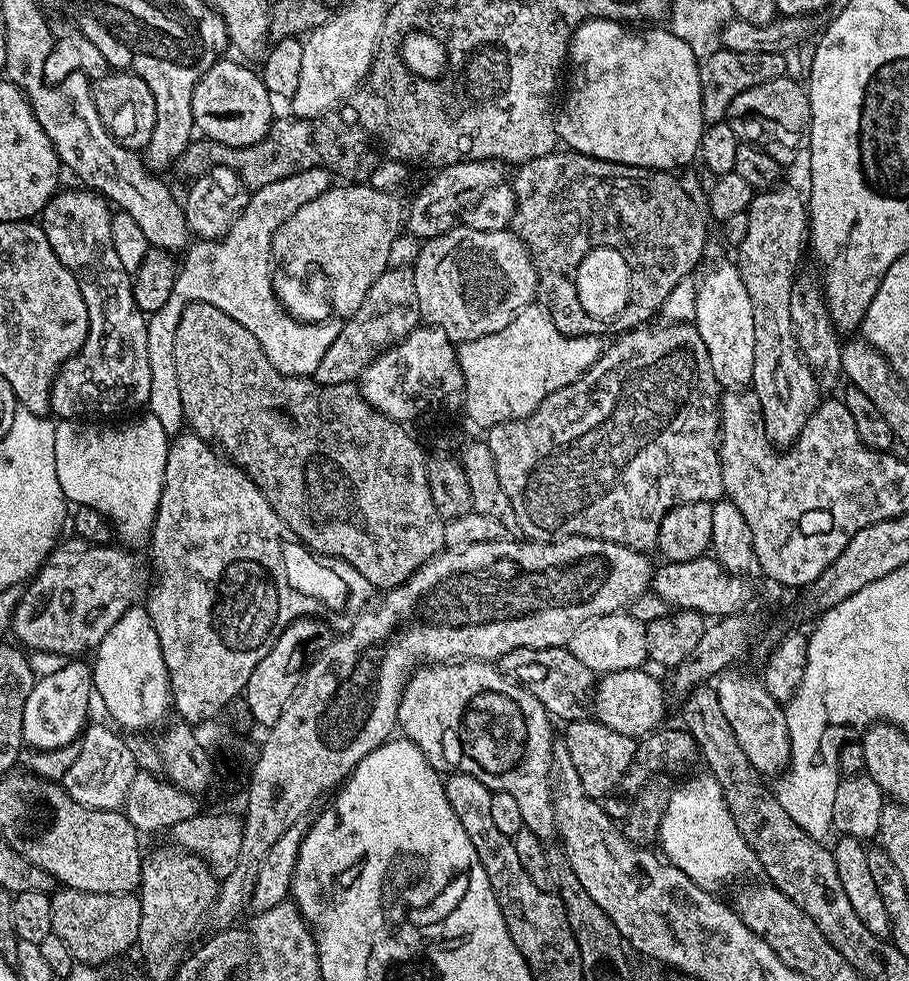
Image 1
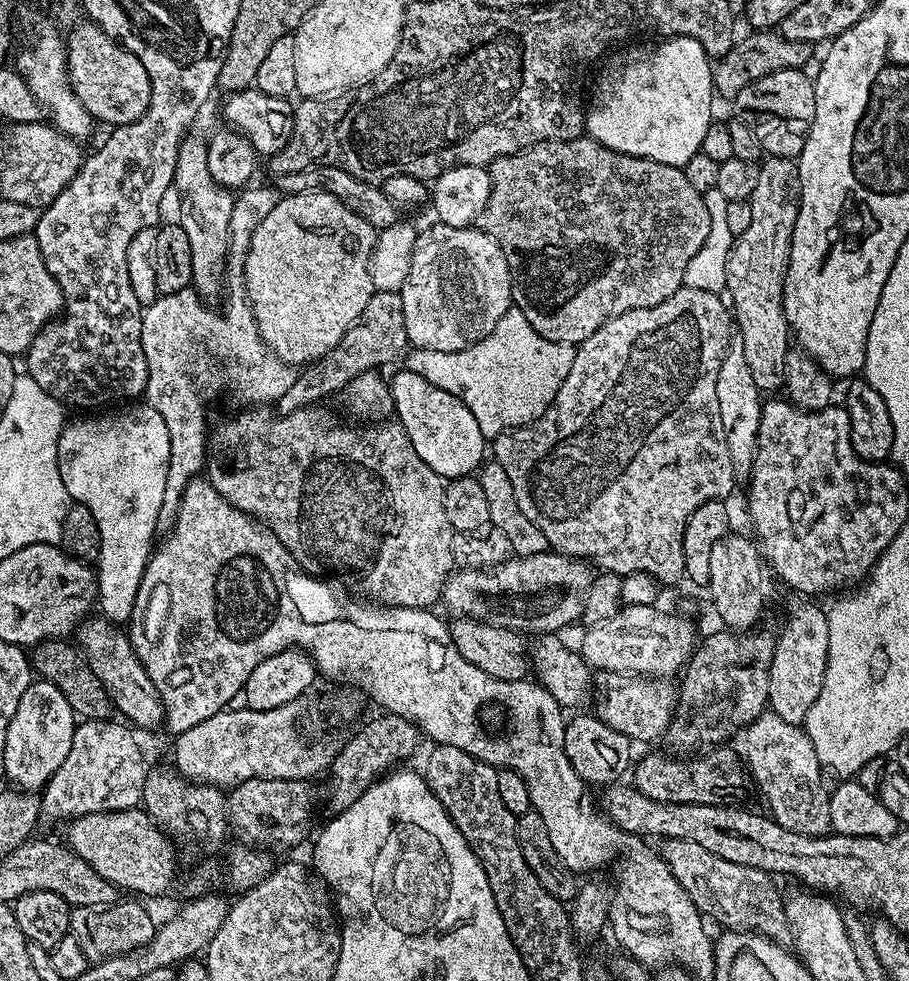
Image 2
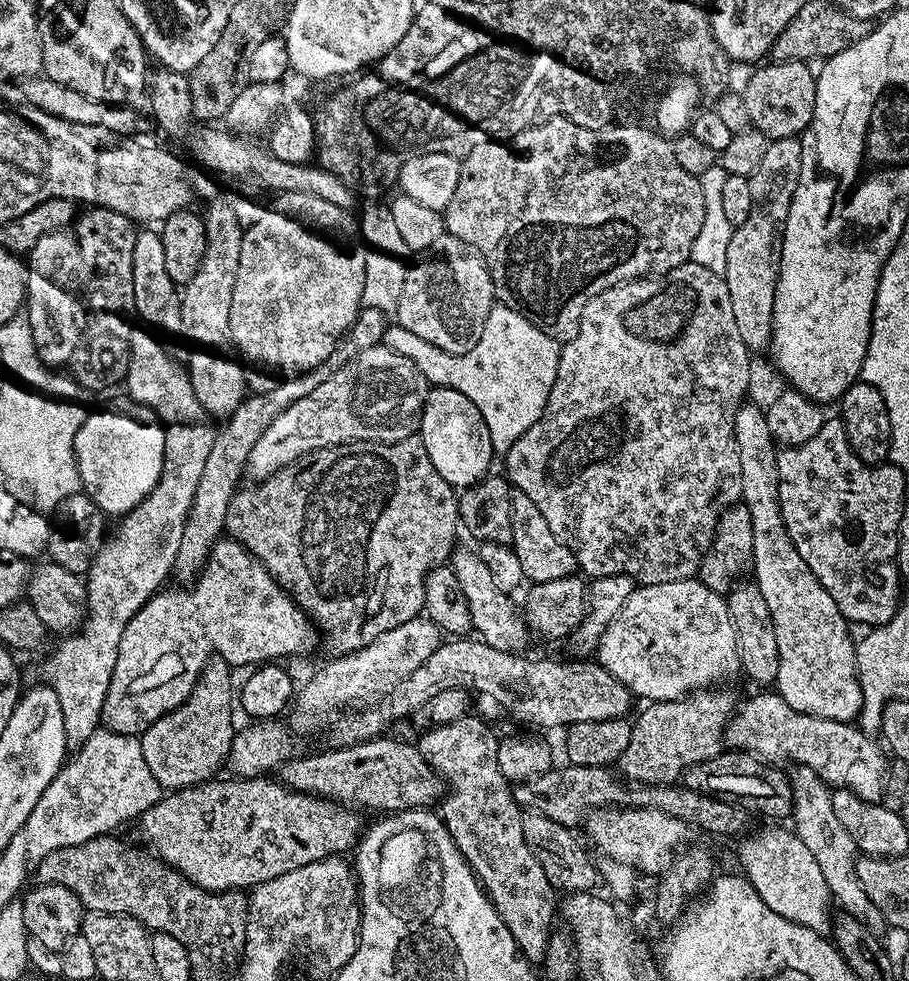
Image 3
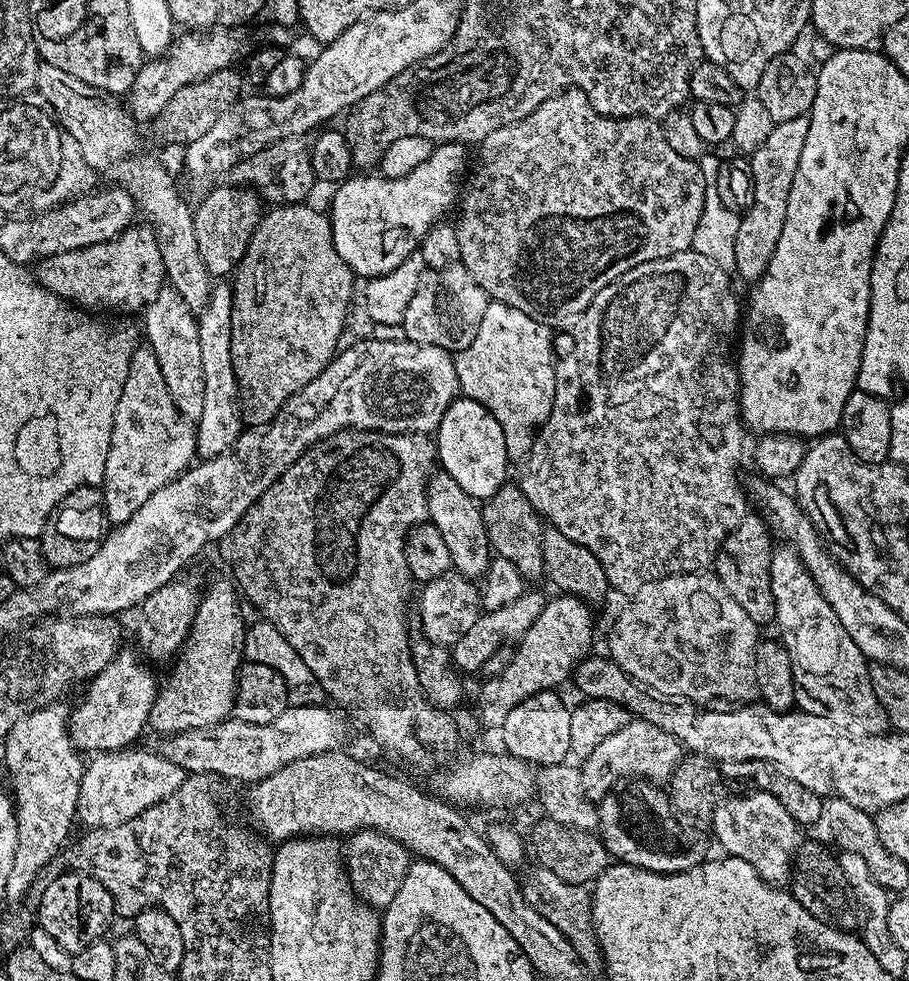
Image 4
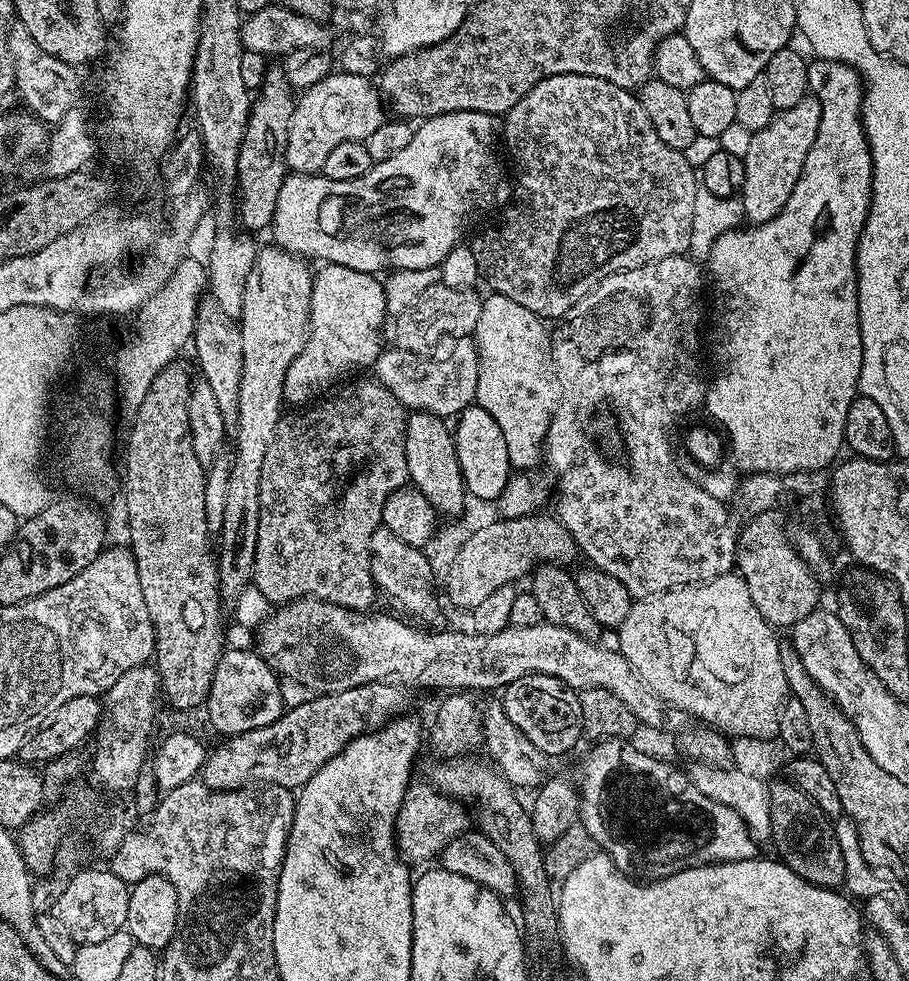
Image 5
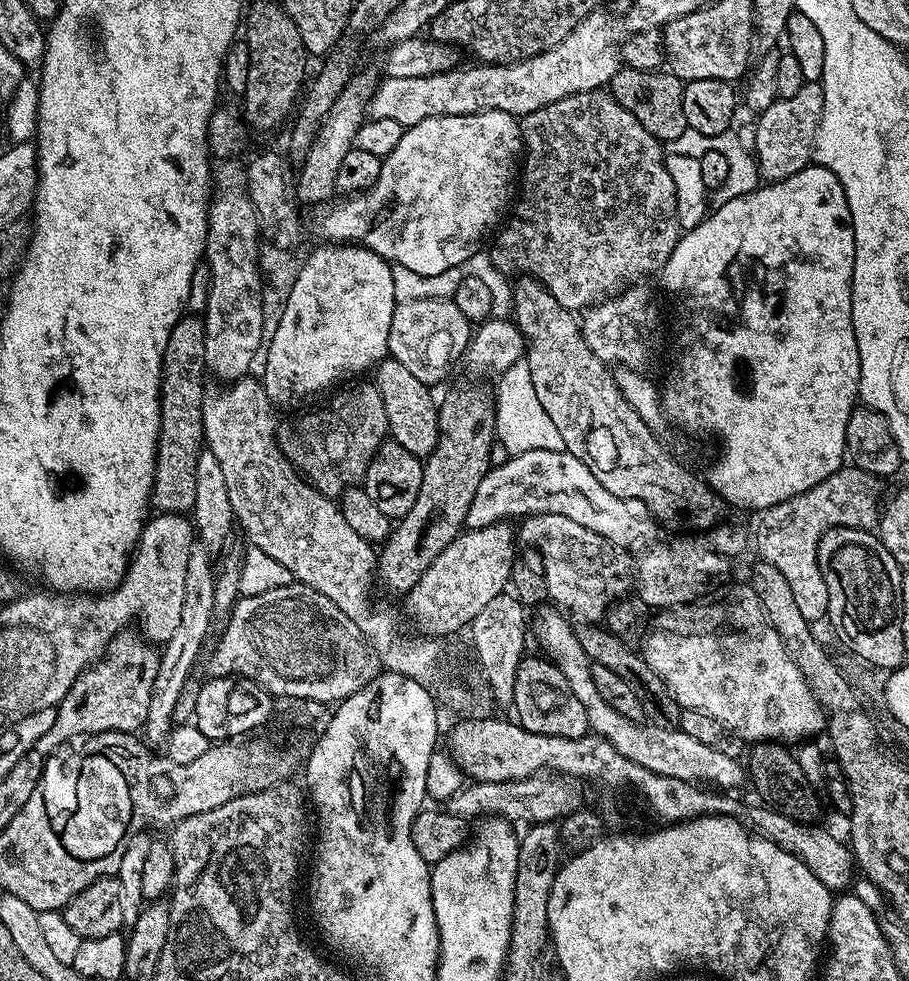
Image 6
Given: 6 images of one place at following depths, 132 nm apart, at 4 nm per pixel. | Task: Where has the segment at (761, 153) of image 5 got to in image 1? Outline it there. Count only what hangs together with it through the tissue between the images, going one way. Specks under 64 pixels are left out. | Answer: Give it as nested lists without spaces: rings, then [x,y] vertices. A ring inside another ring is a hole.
[[[773,186],[760,190],[752,197],[747,209],[750,226],[746,226],[746,238],[735,249],[734,263],[742,274],[746,294],[750,294],[750,306],[754,306],[754,370],[752,371],[751,391],[758,394],[764,419],[764,435],[777,449],[787,449],[798,438],[802,426],[810,418],[812,411],[820,405],[822,388],[815,374],[805,365],[800,350],[796,346],[794,330],[790,322],[790,294],[797,279],[796,267],[800,264],[800,251],[805,251],[808,236],[808,210],[806,200],[792,188]]]

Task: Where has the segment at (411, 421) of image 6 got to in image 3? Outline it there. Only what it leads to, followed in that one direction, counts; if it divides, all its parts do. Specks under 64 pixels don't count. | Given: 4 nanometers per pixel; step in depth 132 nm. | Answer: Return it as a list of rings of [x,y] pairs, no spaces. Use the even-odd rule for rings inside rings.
[[[457,547],[450,557],[452,573],[458,578],[458,586],[462,586],[462,594],[466,594],[466,602],[470,606],[470,618],[475,635],[484,643],[494,646],[494,650],[503,652],[525,651],[528,644],[530,629],[524,622],[521,609],[512,601],[509,593],[503,592],[494,582],[490,570],[486,570],[486,564],[482,562],[479,551]]]

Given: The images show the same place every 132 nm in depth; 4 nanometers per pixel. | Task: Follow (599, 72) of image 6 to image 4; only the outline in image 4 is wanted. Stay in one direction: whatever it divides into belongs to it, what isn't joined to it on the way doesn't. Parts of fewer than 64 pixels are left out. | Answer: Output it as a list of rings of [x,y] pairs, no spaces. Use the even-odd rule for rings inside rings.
[[[291,136],[274,142],[258,154],[239,160],[230,173],[231,183],[236,186],[247,186],[260,197],[261,201],[272,206],[298,204],[309,199],[314,177],[312,175],[312,153],[307,139]]]

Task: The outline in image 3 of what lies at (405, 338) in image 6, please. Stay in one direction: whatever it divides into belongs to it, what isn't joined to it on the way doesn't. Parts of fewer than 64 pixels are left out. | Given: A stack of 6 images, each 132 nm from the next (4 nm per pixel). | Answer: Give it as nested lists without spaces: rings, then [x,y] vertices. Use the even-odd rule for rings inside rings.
[[[447,234],[427,255],[417,260],[420,261],[416,265],[413,263],[406,274],[406,286],[402,286],[402,298],[398,298],[394,313],[395,323],[418,334],[418,338],[430,342],[430,346],[438,350],[446,350],[450,354],[466,354],[474,350],[474,346],[478,346],[478,338],[482,338],[482,326],[486,326],[486,318],[496,300],[496,287],[484,260],[471,251],[468,245]]]

